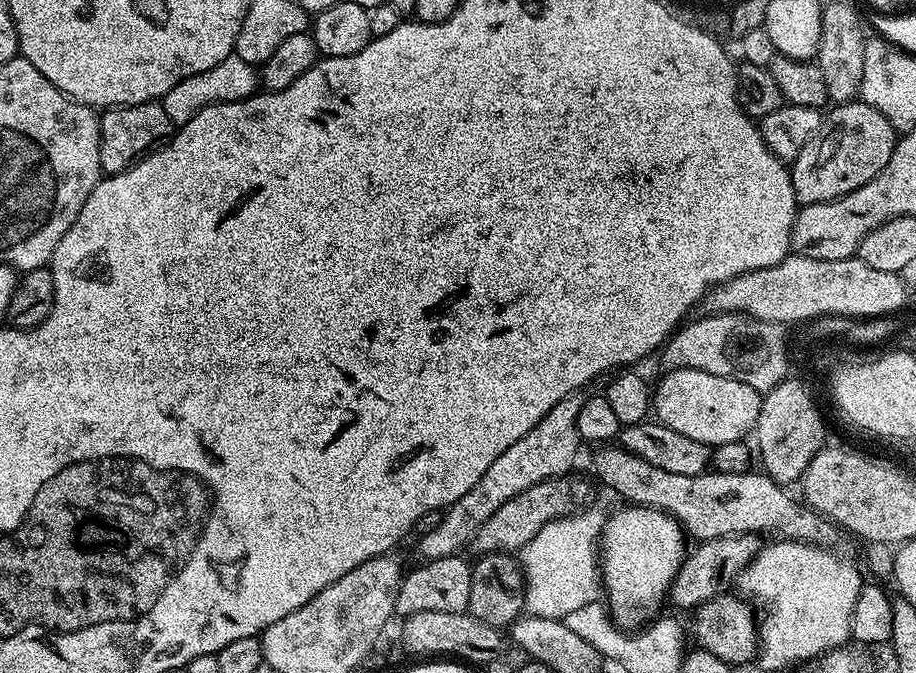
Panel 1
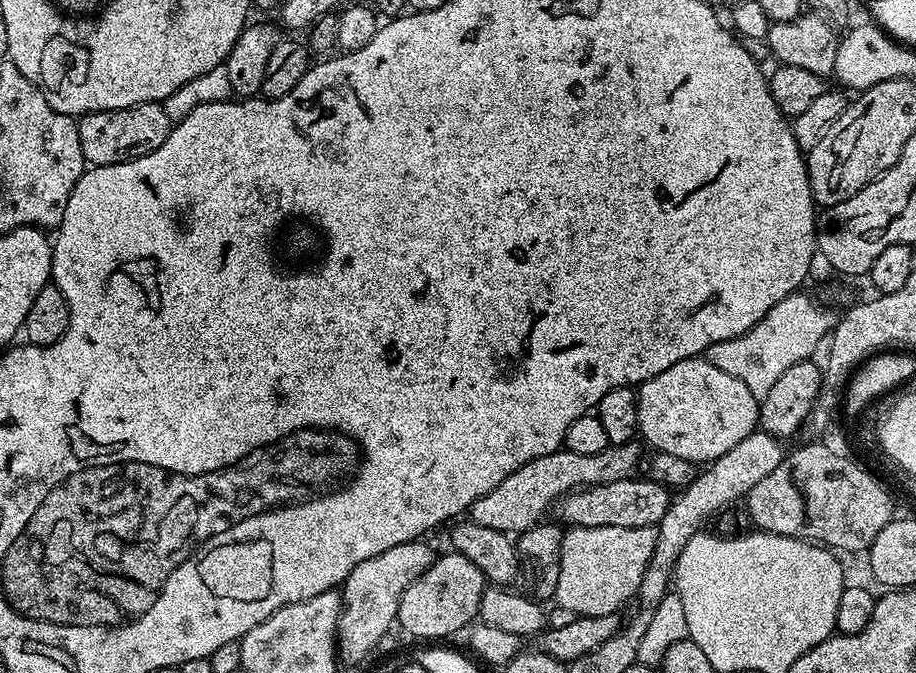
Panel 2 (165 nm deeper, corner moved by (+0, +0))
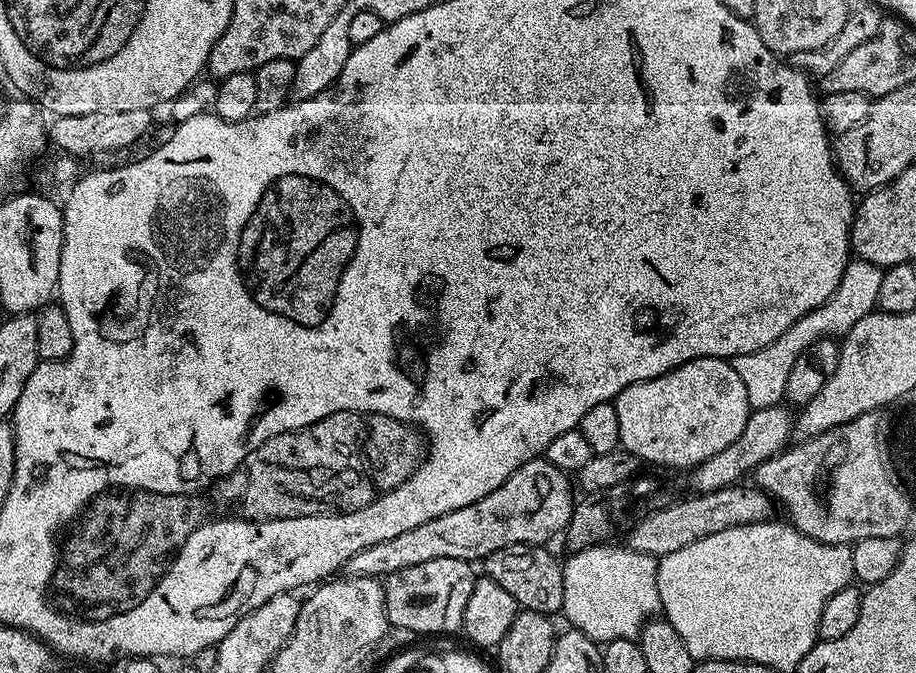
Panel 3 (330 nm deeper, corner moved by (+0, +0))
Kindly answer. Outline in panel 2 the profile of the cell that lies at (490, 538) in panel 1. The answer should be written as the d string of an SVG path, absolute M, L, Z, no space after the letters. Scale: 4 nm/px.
M647 478L619 480L609 484L590 484L587 488L577 488L575 492L568 492L560 497L558 509L560 508L561 518L559 519L565 525L577 528L594 526L655 528L660 523L662 514L666 514L669 499L669 489Z

